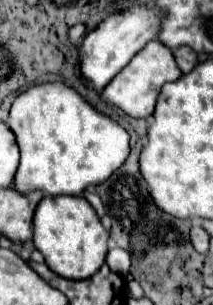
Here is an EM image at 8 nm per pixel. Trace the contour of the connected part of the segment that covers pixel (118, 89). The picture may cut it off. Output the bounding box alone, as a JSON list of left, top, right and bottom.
[102,41,182,119]

